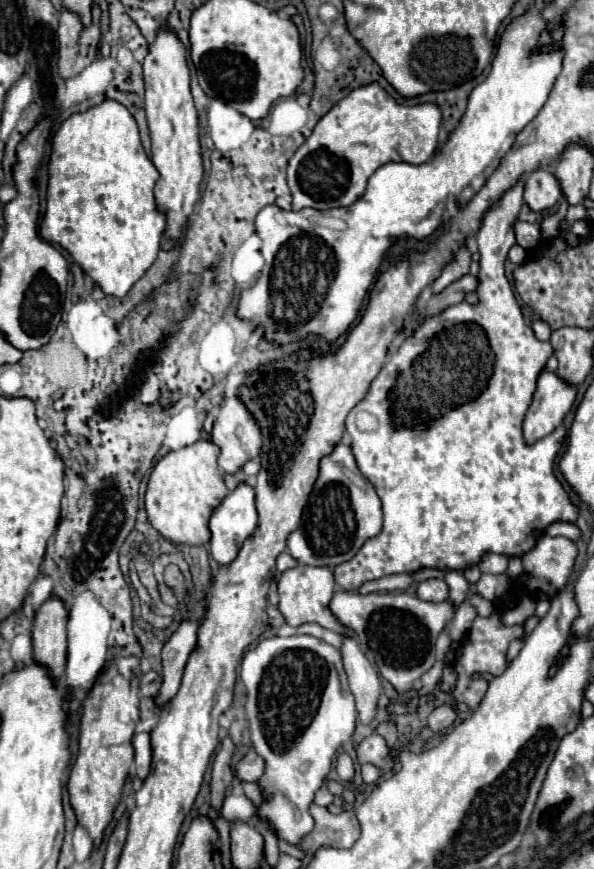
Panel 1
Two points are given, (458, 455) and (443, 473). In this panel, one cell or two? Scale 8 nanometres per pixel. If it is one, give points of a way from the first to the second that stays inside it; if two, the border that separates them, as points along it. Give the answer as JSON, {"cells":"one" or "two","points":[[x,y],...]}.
{"cells":"one","points":[[451,466]]}

